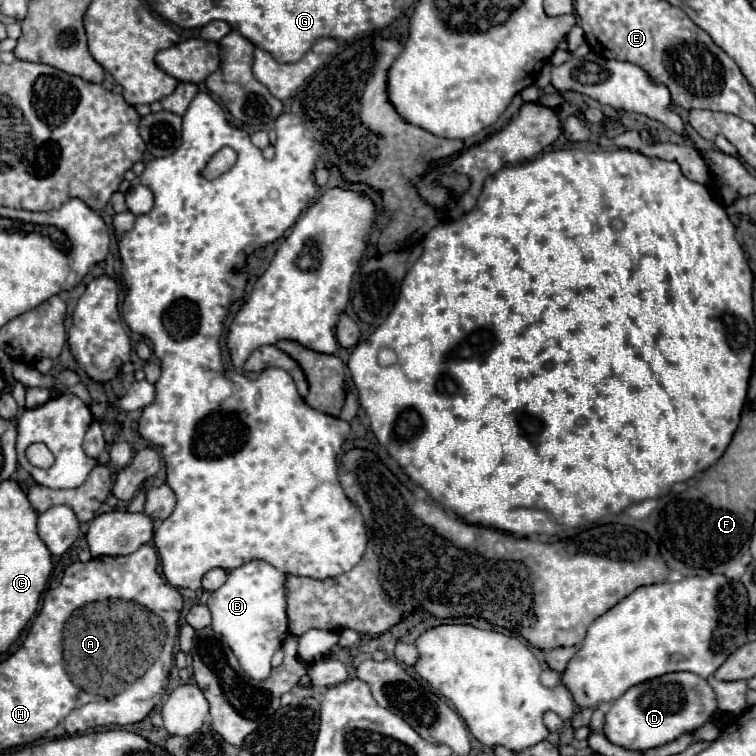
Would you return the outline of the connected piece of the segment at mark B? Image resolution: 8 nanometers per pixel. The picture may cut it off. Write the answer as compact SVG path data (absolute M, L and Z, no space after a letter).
M253 559L229 571L227 581L207 599L207 607L213 617L211 629L223 635L223 639L239 659L241 669L257 681L269 677L271 657L289 635L285 579L285 573L277 571L267 561Z

